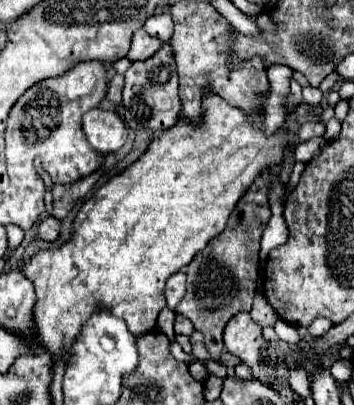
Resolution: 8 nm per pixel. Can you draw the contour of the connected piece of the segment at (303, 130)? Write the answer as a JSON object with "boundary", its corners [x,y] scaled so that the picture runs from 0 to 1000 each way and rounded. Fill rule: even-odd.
{"boundary":[[[864,304],[864,309],[847,314],[842,338],[847,338],[847,348],[859,353],[859,348],[870,348],[870,343],[887,343],[887,338],[898,338],[898,333],[915,333],[915,323],[921,323],[921,314],[915,314],[910,304]]]}

